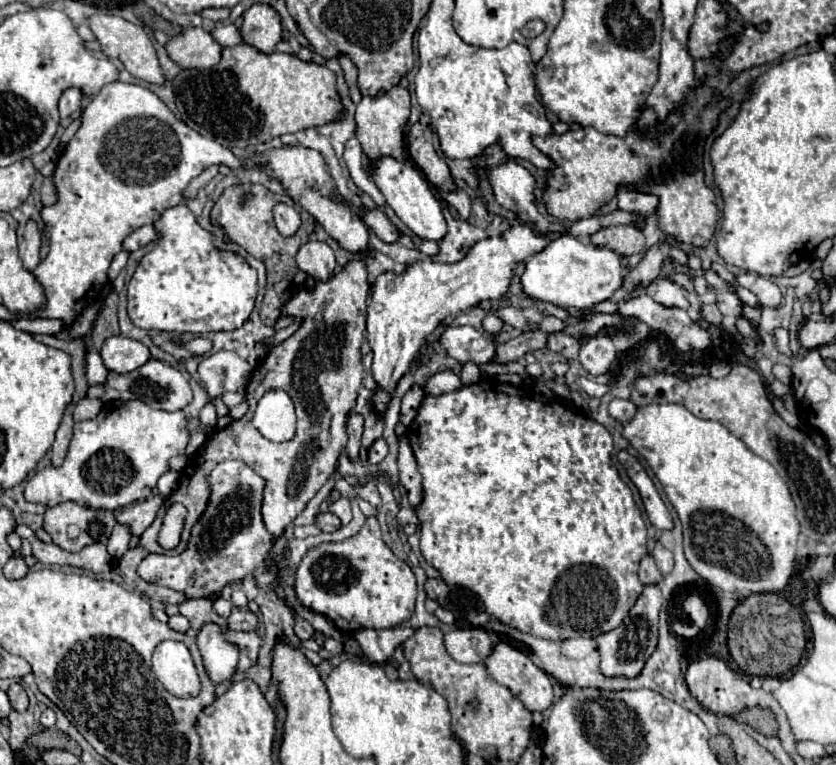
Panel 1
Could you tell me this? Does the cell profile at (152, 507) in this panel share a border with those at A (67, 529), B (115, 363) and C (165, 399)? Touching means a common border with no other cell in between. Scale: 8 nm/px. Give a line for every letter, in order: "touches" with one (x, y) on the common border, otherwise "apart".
A: touches (114, 516)
B: apart
C: apart

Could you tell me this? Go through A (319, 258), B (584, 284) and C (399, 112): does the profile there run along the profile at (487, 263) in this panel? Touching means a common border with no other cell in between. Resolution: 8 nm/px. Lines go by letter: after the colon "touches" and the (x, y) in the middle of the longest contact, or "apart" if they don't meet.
A: apart
B: touches (544, 248)
C: apart

